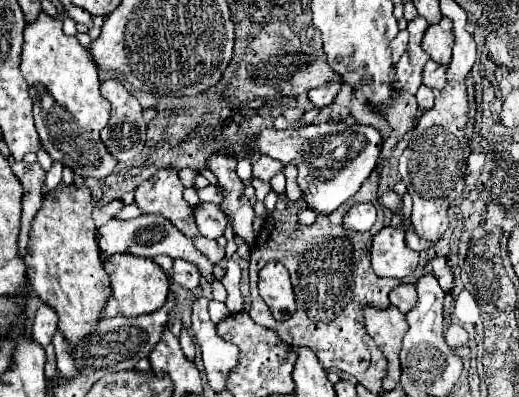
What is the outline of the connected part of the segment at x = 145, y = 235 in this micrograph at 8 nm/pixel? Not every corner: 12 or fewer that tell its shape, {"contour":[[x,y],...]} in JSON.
{"contour":[[142,214],[98,228],[104,258],[166,254],[194,262],[226,300],[226,288],[202,256],[164,216]]}

